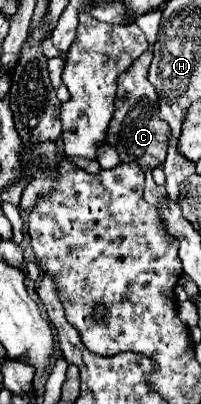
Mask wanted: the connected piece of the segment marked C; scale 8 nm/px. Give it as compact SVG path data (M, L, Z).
M148 47L142 53L142 57L136 59L134 65L120 75L116 95L136 95L136 97L130 97L130 101L116 101L116 113L110 121L106 135L106 141L120 151L124 163L136 161L144 171L152 171L164 163L170 133L170 127L158 117L158 95L152 83L148 81L150 61L152 61L152 47Z

